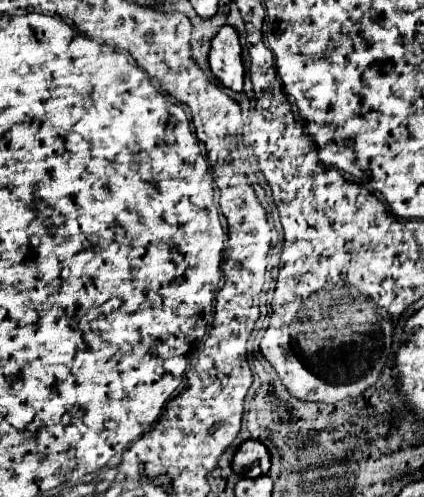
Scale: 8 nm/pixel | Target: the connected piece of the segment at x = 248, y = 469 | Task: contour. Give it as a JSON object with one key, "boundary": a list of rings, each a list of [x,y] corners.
{"boundary":[[[248,439],[238,447],[238,451],[232,459],[232,469],[240,477],[266,475],[270,469],[270,455],[260,441]]]}

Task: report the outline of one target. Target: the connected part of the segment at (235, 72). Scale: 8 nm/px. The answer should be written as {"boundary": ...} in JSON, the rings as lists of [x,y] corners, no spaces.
{"boundary":[[[224,25],[210,41],[210,69],[216,79],[232,91],[242,91],[244,65],[240,57],[240,41],[234,27]]]}

